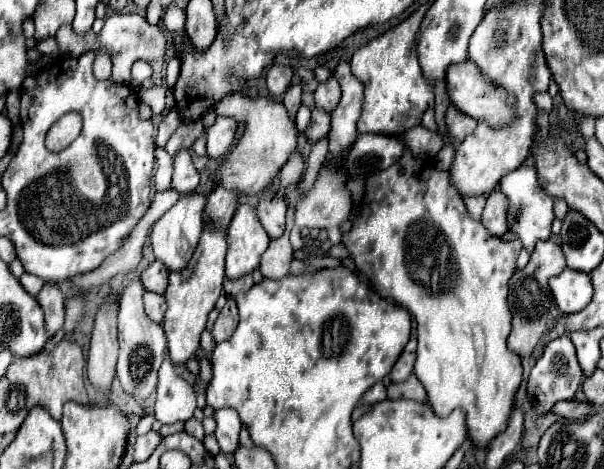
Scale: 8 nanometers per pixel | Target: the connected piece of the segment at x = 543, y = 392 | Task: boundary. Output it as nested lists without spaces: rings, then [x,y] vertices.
[[[559,336],[555,340],[551,340],[541,356],[541,360],[533,366],[531,374],[529,374],[529,386],[527,386],[527,392],[529,392],[529,400],[535,408],[535,412],[539,414],[549,414],[549,410],[553,408],[553,404],[561,402],[561,400],[571,400],[579,388],[583,380],[583,372],[581,372],[581,366],[577,362],[577,354],[575,354],[575,346],[571,342],[569,336]]]

